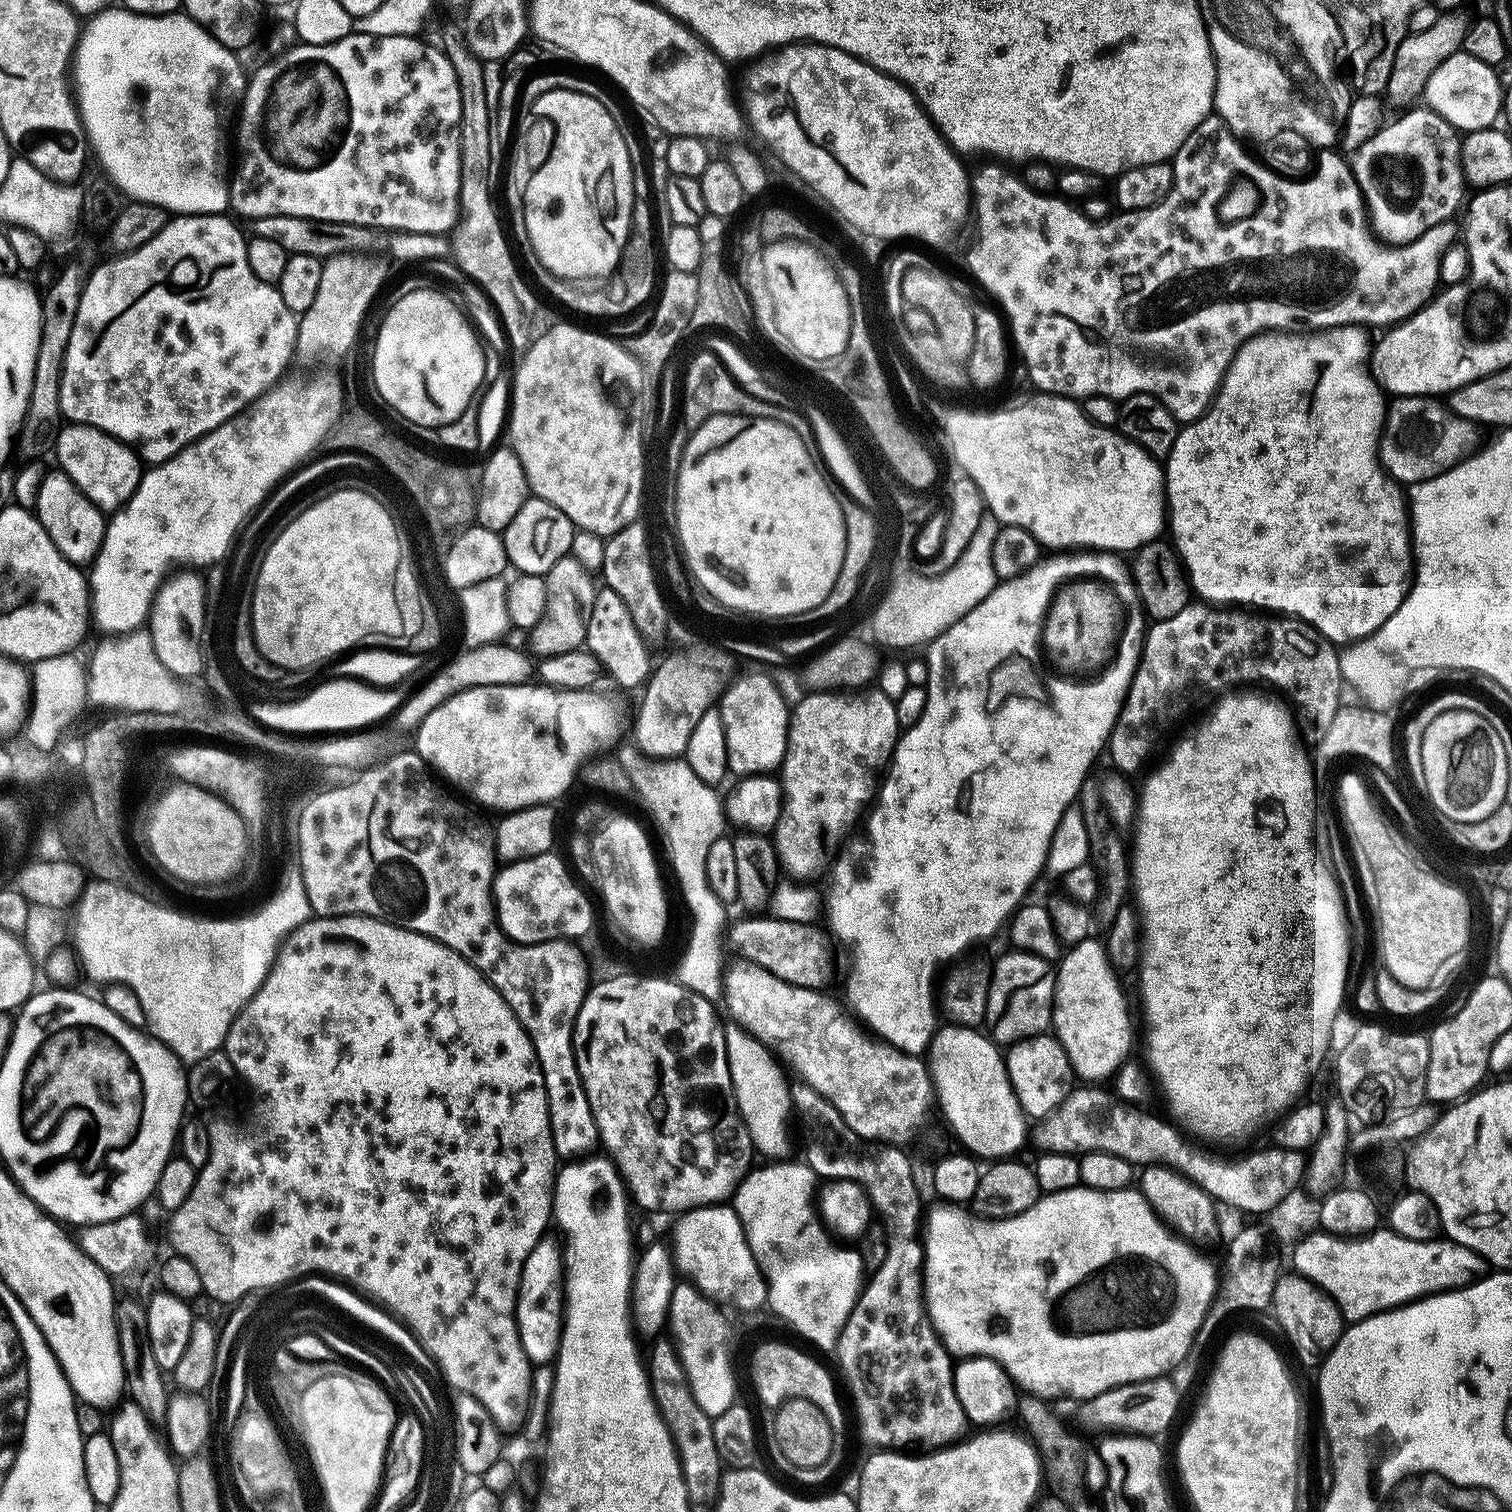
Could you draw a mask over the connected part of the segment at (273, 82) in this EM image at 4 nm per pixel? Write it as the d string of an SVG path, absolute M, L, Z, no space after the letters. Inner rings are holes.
M353 31L351 36L342 38L338 42L330 42L329 44L302 44L293 43L285 50L281 56L276 56L273 60L268 60L256 73L247 77L244 85L244 95L239 101L240 121L236 124L236 148L240 151L240 165L236 168L236 173L231 173L230 183L228 186L228 202L231 211L237 217L248 216L252 220L257 220L263 216L297 216L298 218L310 218L311 220L325 220L326 222L334 222L335 224L355 224L357 229L364 228L392 228L393 233L397 232L421 232L422 234L430 234L438 236L448 234L456 225L456 219L460 214L459 206L459 170L461 163L459 162L459 130L460 119L462 118L462 101L459 94L458 78L455 77L454 67L447 60L447 56L441 51L435 43L423 44L420 38L409 38L407 36L368 36L365 32Z

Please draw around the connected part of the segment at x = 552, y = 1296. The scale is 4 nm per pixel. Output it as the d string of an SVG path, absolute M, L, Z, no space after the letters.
M546 1234L538 1246L530 1250L530 1258L526 1258L516 1295L516 1325L522 1348L533 1365L551 1365L560 1352L560 1336L564 1332L565 1277L561 1241L559 1244L552 1234Z

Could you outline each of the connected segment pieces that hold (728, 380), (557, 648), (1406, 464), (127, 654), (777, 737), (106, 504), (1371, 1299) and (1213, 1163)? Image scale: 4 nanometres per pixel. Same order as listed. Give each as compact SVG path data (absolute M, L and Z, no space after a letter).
M712 352L704 353L692 364L688 375L688 400L685 400L685 411L680 415L683 427L695 430L702 426L712 416L768 416L774 422L782 422L782 426L790 426L798 438L802 438L804 445L810 449L816 448L816 436L812 429L809 417L803 416L798 410L787 409L786 406L774 405L764 401L756 404L758 398L754 394L741 388L738 381L727 373L719 358Z
M571 554L564 556L544 576L546 582L546 610L542 618L530 629L532 636L528 644L532 647L531 655L536 658L566 654L579 649L585 643L586 606L592 605L596 597L597 585L592 584L593 576L581 567Z
M1398 396L1386 408L1384 431L1380 434L1380 462L1401 485L1421 484L1472 456L1481 447L1480 432L1481 425L1453 412L1443 399Z
M141 626L132 632L108 634L92 652L92 661L87 661L89 705L119 710L121 713L138 711L175 712L184 707L184 688L179 679L158 662L154 654L154 642L147 627Z
M756 672L733 684L731 681L718 701L718 711L726 734L728 771L733 777L772 774L783 765L788 745L790 705L772 676Z
M69 423L61 427L56 434L55 455L60 463L57 464L59 471L65 472L74 482L74 486L78 486L78 490L82 490L82 494L86 494L86 498L90 498L90 502L94 502L94 506L105 514L123 508L140 484L140 457L129 445L93 428L91 424Z
M1316 1230L1291 1249L1293 1269L1323 1288L1336 1301L1345 1321L1364 1320L1425 1296L1463 1288L1485 1271L1483 1256L1447 1238L1407 1240L1391 1230L1380 1231L1347 1240Z
M1073 1087L1072 1093L1049 1116L1041 1116L1031 1125L1031 1143L1036 1143L1041 1153L1105 1152L1118 1154L1118 1158L1126 1158L1126 1162L1133 1166L1173 1168L1187 1180L1195 1182L1213 1200L1221 1205L1229 1204L1240 1212L1268 1214L1286 1194L1296 1190L1301 1183L1296 1179L1296 1172L1304 1172L1300 1168L1304 1156L1299 1151L1275 1146L1276 1148L1268 1148L1265 1152L1254 1152L1245 1160L1236 1160L1233 1164L1228 1160L1218 1160L1206 1152L1191 1148L1181 1131L1163 1115L1155 1116L1140 1108L1144 1106L1121 1100L1104 1088L1107 1087Z

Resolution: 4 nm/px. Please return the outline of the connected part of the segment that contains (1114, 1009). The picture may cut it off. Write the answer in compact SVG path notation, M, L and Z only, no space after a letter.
M1089 938L1069 947L1061 955L1055 973L1051 1031L1056 1041L1066 1050L1072 1071L1084 1079L1081 1081L1111 1081L1131 1057L1128 1055L1132 1052L1132 1016L1120 989L1121 977L1107 960L1105 945Z

